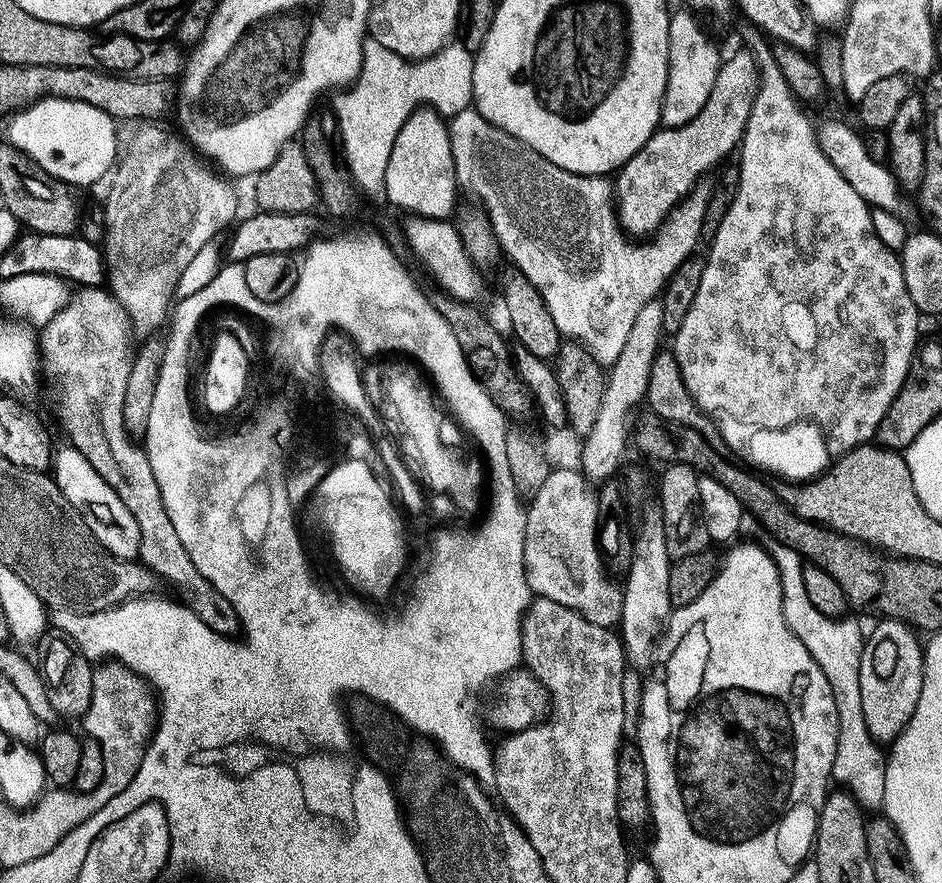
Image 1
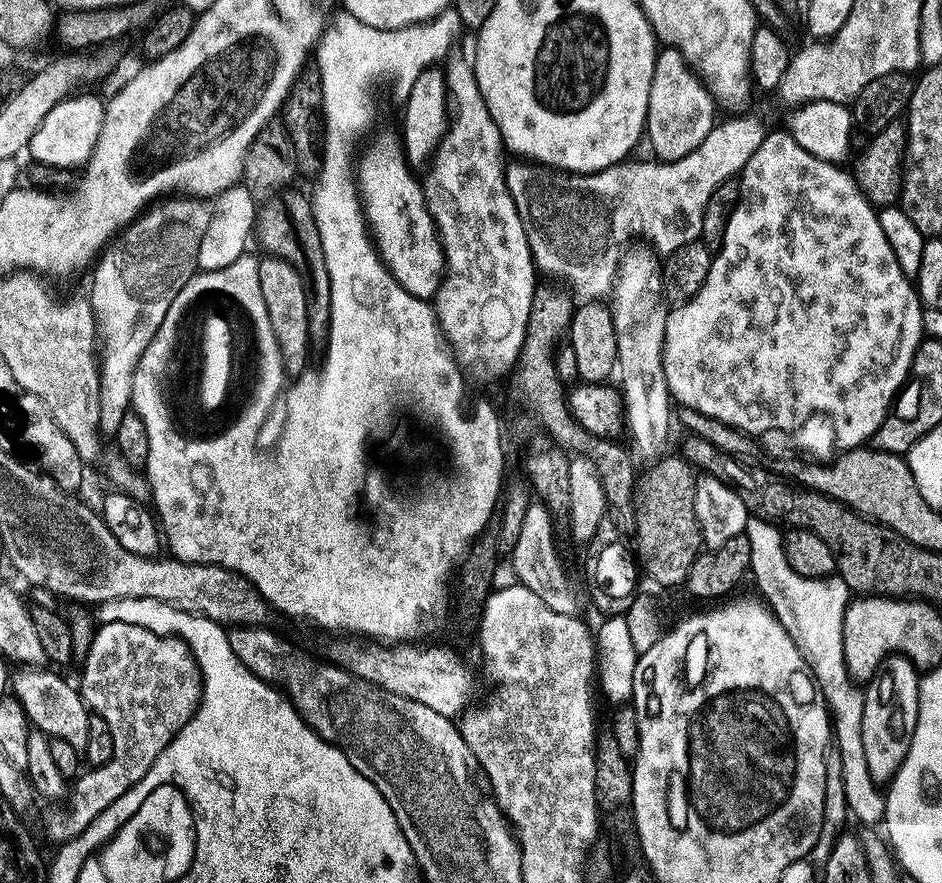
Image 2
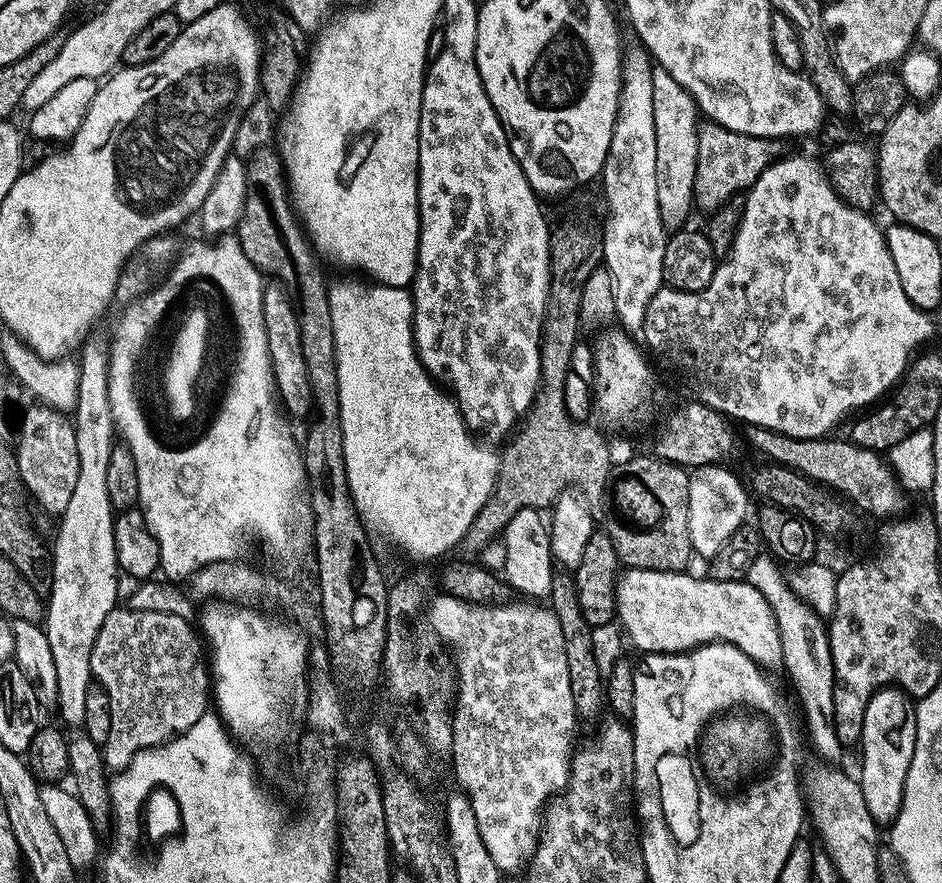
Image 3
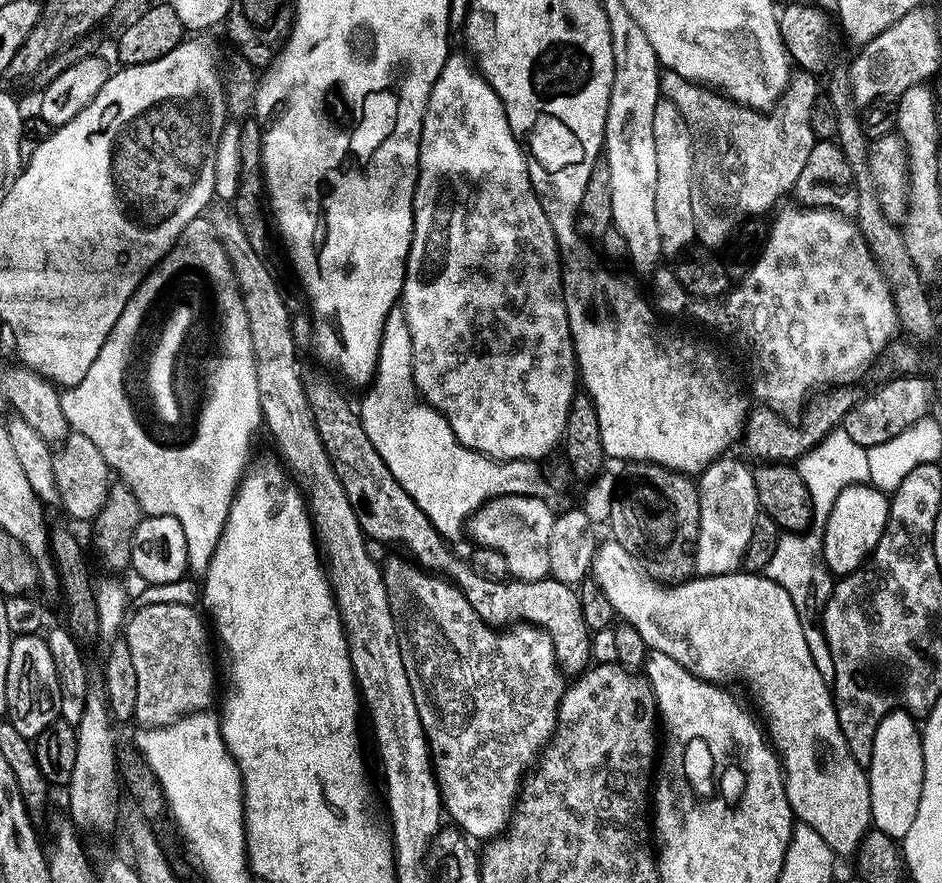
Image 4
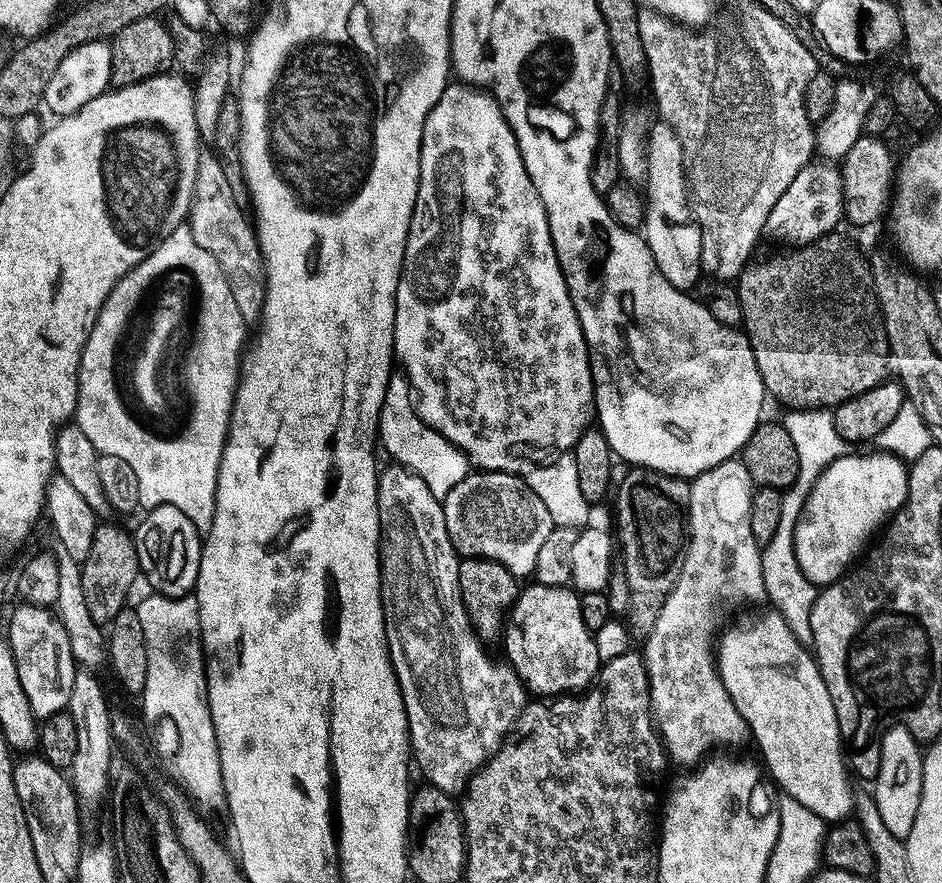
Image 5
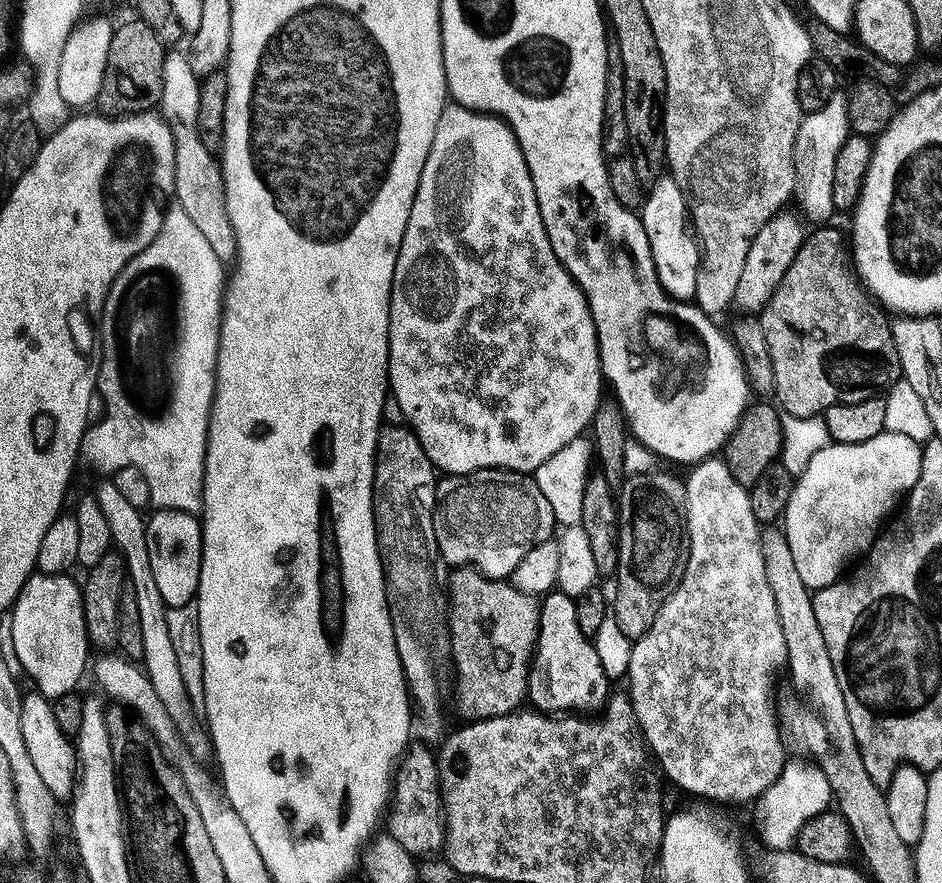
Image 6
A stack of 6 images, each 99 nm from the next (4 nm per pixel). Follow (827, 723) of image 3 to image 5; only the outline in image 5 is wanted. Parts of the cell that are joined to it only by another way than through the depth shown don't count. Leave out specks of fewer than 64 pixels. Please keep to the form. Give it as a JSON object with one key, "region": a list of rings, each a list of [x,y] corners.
{"region":[[[795,409],[787,411],[782,418],[784,429],[793,439],[794,448],[798,451],[798,478],[790,488],[781,493],[782,502],[781,521],[778,522],[777,533],[770,542],[761,547],[763,568],[763,582],[765,595],[786,618],[791,632],[798,638],[800,644],[808,646],[813,640],[813,631],[810,630],[810,610],[817,600],[819,587],[810,582],[802,574],[798,566],[796,551],[793,546],[793,534],[796,532],[797,522],[804,512],[805,503],[821,473],[838,457],[847,455],[848,444],[838,434],[833,417],[825,409]]]}

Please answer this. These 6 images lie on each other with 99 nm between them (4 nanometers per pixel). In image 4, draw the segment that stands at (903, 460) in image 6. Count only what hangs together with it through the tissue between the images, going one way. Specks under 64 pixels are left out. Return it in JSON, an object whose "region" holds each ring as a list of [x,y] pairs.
{"region":[[[870,483],[851,485],[838,494],[824,528],[822,563],[830,573],[847,576],[868,559],[884,533],[888,508],[889,497]]]}

